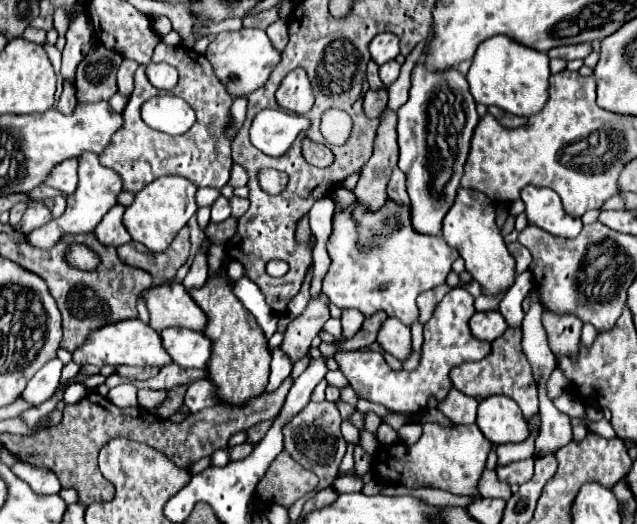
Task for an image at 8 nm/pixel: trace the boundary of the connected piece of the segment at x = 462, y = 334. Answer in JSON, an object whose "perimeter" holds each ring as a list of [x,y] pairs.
{"perimeter":[[[454,288],[444,296],[444,300],[436,306],[432,318],[424,324],[424,344],[420,352],[420,364],[416,370],[392,370],[382,352],[374,352],[368,348],[338,352],[334,358],[340,364],[342,374],[348,378],[350,386],[356,390],[360,398],[370,402],[378,402],[392,412],[418,414],[426,408],[430,398],[442,402],[448,396],[450,370],[462,362],[476,362],[488,356],[490,342],[482,342],[472,336],[468,320],[474,314],[474,298],[464,288]]]}

